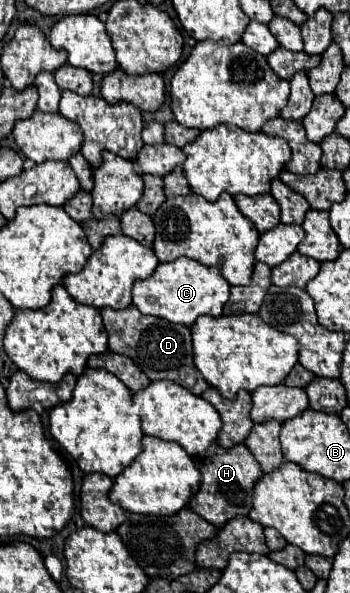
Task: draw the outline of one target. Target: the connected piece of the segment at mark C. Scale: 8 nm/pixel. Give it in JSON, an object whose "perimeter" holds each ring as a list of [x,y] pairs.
{"perimeter":[[[179,257],[171,263],[159,263],[147,279],[135,281],[133,285],[133,305],[143,315],[157,315],[185,327],[191,327],[199,315],[219,317],[227,299],[229,283],[219,275],[219,271],[189,257]]]}

